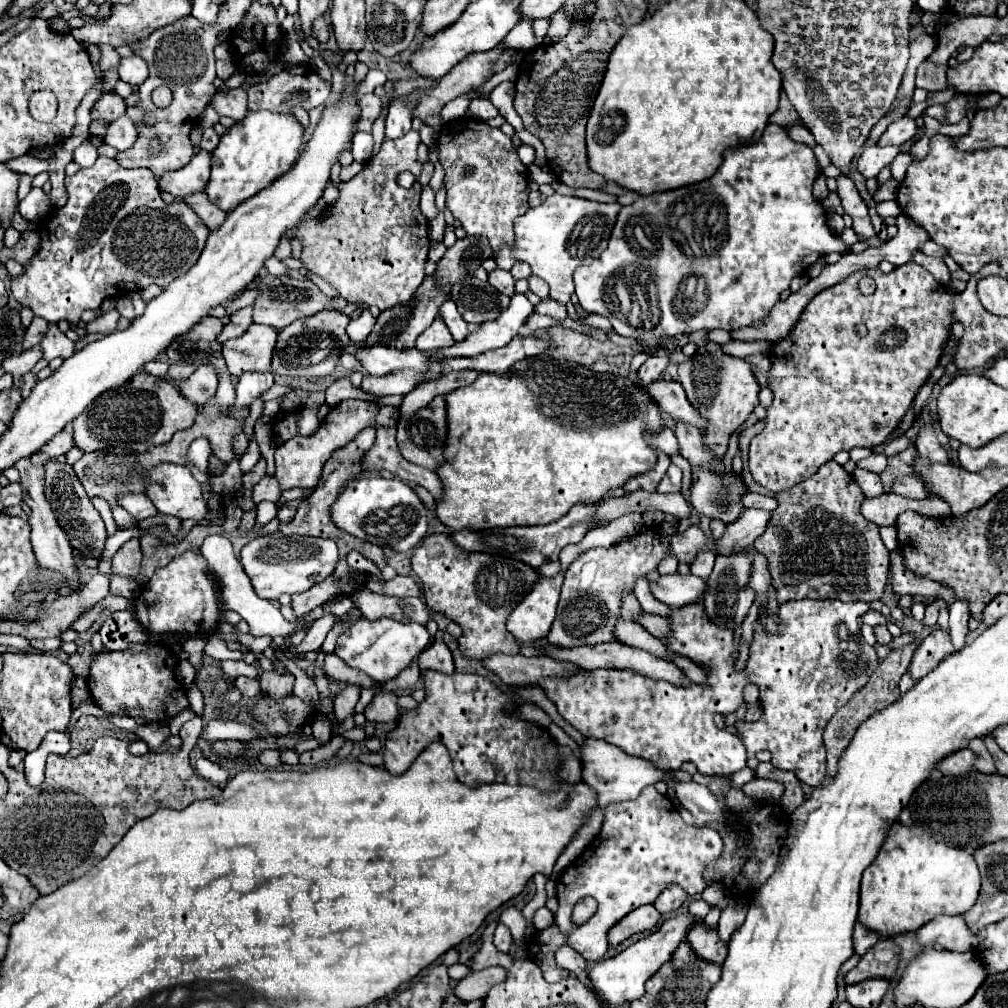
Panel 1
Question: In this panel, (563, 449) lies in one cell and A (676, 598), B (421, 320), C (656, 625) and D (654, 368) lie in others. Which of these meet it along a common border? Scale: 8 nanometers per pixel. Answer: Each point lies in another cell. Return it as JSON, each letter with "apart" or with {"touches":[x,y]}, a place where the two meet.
{"A":"apart","B":"apart","C":"apart","D":{"touches":[640,386]}}

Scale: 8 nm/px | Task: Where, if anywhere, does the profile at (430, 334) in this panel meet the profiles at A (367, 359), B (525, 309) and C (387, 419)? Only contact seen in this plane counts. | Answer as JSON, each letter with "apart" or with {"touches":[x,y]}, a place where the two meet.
{"A":{"touches":[420,351]},"B":{"touches":[440,349]},"C":"apart"}

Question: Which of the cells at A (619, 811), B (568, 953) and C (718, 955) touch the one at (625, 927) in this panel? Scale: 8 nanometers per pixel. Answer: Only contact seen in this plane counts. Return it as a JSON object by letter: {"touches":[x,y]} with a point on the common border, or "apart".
{"A":{"touches":[621,919]},"B":"apart","C":"apart"}

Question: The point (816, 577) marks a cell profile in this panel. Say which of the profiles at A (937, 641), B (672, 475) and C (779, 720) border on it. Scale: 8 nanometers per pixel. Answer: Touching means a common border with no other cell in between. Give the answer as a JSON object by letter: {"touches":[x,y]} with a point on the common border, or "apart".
{"A":"apart","B":"apart","C":{"touches":[825,598]}}

